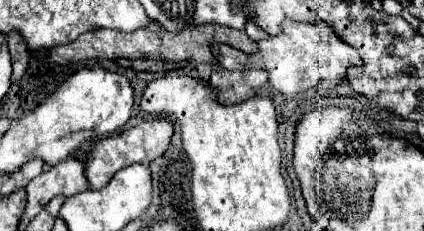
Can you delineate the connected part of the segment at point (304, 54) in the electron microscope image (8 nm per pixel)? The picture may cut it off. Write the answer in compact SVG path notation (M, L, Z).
M290 21L284 25L282 29L284 33L280 35L274 35L270 39L264 39L264 41L258 41L258 53L254 55L246 55L234 47L228 47L228 45L216 45L214 47L214 53L216 53L216 59L218 63L224 67L224 69L266 69L270 71L270 85L274 89L274 93L280 93L280 95L286 95L286 99L296 99L298 95L306 95L310 91L314 93L326 93L326 91L334 91L336 87L342 87L346 85L346 73L350 67L360 67L362 65L362 59L360 55L356 53L356 49L348 47L324 21L320 23L296 23L296 21Z

